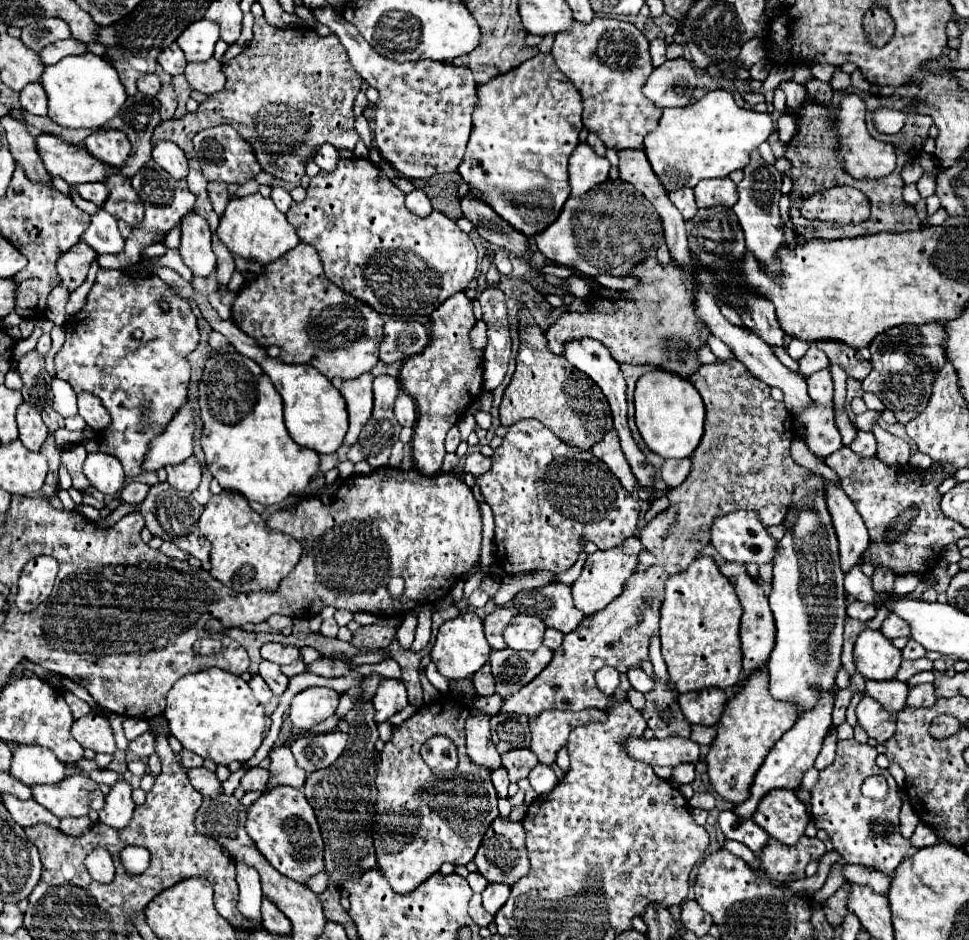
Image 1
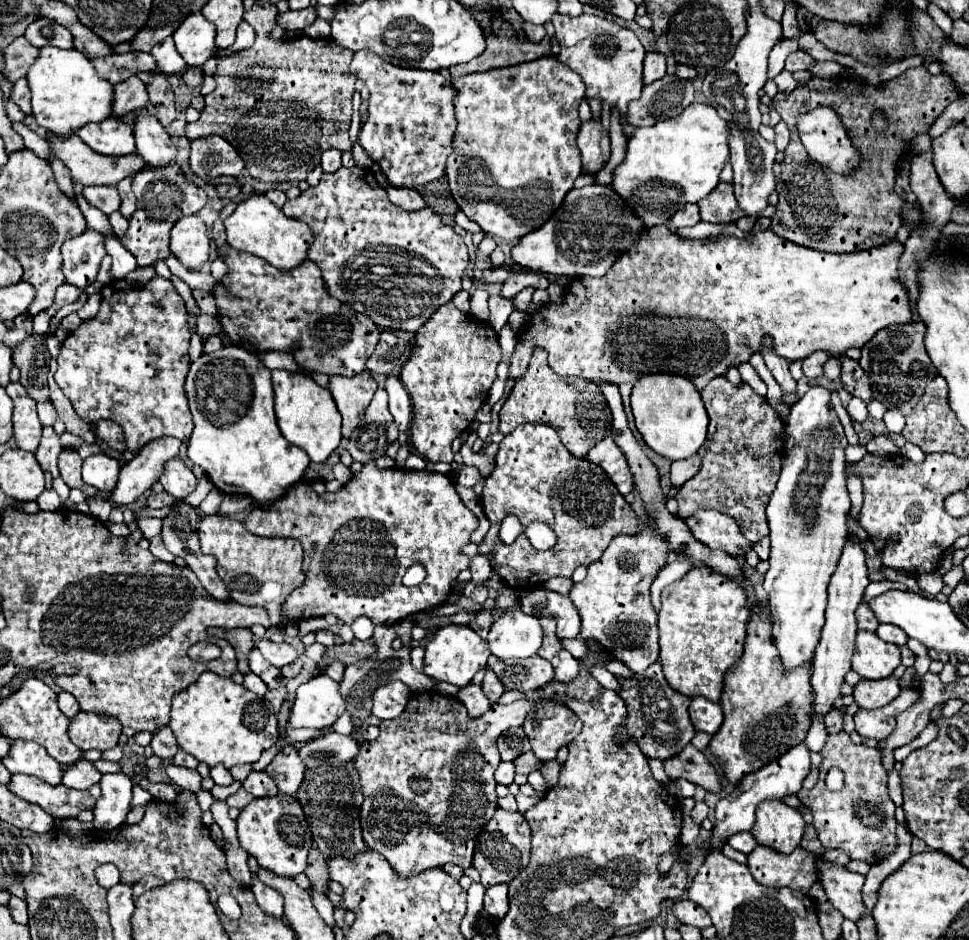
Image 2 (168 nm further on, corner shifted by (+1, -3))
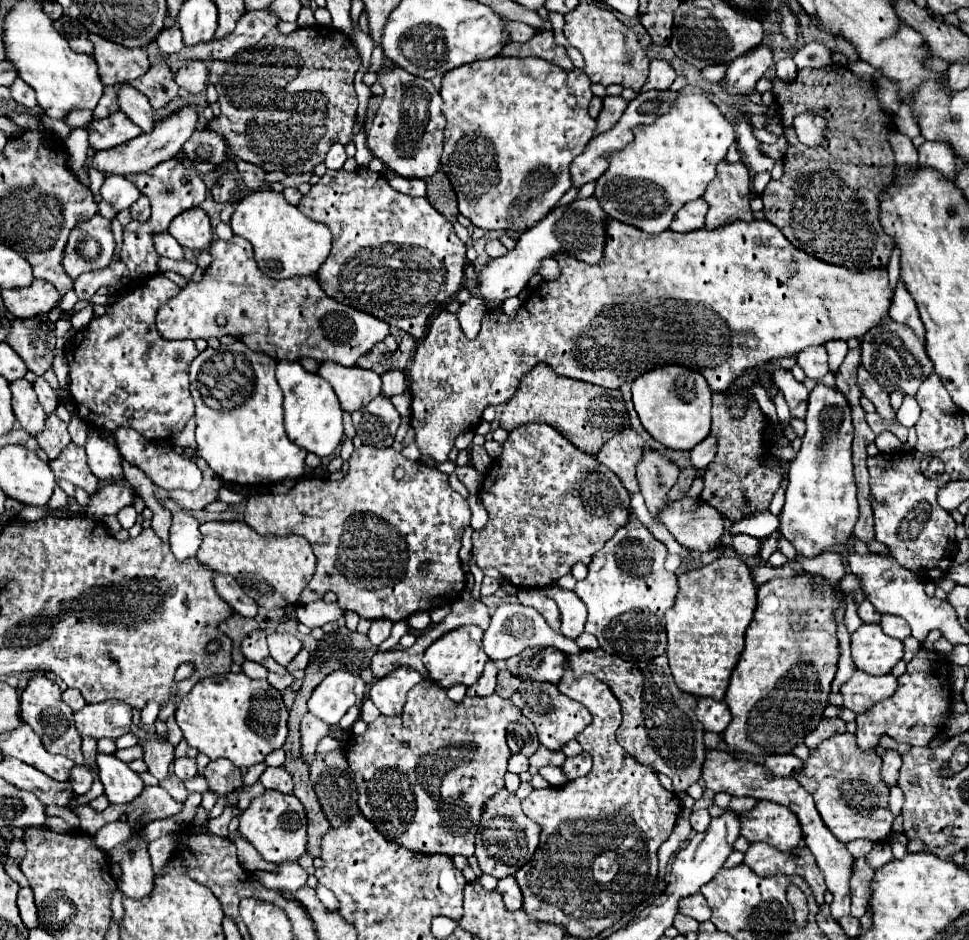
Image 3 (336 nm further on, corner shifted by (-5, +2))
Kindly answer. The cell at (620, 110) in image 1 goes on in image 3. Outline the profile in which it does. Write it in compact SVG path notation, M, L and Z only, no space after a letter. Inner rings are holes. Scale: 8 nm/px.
M582 1L574 11L566 13L566 25L564 35L572 47L576 47L586 61L584 73L590 77L590 81L598 81L602 85L618 83L622 87L630 87L634 91L640 91L648 77L648 65L650 59L646 57L644 49L640 47L634 31L620 23L612 11L598 7L596 3Z

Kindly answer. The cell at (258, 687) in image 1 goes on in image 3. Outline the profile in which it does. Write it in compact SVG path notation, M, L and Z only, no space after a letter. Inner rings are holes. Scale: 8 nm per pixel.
M244 661L242 673L246 673L248 677L254 677L254 679L266 679L266 675L268 675L266 667L260 663L254 663L254 661Z

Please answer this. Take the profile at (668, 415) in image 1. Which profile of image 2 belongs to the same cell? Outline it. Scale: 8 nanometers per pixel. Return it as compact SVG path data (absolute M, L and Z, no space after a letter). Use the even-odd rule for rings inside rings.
M672 374L642 376L632 388L632 414L644 442L668 460L684 460L694 456L706 440L708 414L700 392L692 382L688 382L688 378Z

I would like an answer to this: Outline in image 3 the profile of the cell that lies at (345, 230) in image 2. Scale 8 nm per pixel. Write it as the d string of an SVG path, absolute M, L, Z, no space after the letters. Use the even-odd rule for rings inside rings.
M358 167L350 173L344 169L328 169L302 197L298 209L312 221L320 221L332 231L332 253L316 275L322 291L328 297L374 315L406 331L416 341L422 341L434 311L458 293L464 279L466 245L454 233L452 223L442 217L426 197L402 195L390 189L380 173L374 173L366 167Z

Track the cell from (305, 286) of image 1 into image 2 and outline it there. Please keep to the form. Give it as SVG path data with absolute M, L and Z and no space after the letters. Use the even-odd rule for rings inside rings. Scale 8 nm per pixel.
M230 246L218 252L226 254L224 262L230 274L216 282L212 294L216 296L220 322L236 346L254 354L268 350L290 352L306 374L350 378L366 368L380 330L368 316L340 312L338 300L328 294L316 262L304 260L296 268L280 270L254 254L230 250ZM294 344L298 344L296 350L292 350Z

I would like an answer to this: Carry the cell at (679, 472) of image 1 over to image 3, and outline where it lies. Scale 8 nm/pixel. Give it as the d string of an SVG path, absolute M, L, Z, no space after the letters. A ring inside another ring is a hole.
M710 433L702 443L698 443L694 449L692 449L692 453L690 453L690 459L692 459L692 465L696 467L696 469L706 469L710 463L712 463L712 459L714 459L714 455L716 455L716 441L718 441L718 437L714 435L714 433Z

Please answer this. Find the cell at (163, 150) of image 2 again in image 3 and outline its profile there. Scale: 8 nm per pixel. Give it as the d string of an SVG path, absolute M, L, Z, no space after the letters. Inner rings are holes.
M122 85L118 89L118 105L120 105L120 111L126 113L142 131L152 129L154 125L152 107L148 105L146 97L142 97L142 93L138 93L132 85Z

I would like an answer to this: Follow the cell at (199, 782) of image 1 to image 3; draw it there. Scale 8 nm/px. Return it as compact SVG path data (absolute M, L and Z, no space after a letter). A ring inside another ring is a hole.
M180 757L174 761L174 773L182 779L182 781L188 781L192 777L198 775L198 769L196 769L196 761L190 759L190 757Z

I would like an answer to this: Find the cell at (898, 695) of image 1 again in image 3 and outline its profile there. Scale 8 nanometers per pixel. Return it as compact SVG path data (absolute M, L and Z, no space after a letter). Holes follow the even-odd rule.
M854 671L854 675L840 687L844 697L844 707L852 709L854 713L868 711L874 703L888 699L898 687L894 675L868 675L862 671Z

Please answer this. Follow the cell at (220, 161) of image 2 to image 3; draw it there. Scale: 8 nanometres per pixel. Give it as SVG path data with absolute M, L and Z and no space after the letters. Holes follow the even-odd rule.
M210 129L194 131L192 137L184 143L182 151L190 161L206 161L214 165L220 165L226 161L224 137Z

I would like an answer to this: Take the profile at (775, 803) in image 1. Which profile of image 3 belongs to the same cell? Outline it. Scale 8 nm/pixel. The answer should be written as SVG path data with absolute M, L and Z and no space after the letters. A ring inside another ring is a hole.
M758 801L750 811L740 813L740 835L754 841L764 841L778 851L790 851L802 839L798 819L784 805Z

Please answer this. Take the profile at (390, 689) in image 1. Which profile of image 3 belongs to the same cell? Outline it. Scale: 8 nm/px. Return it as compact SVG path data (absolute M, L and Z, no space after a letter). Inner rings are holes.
M402 665L392 673L388 673L386 677L378 679L374 685L370 685L368 699L380 709L382 715L390 715L390 717L400 715L406 701L406 693L418 681L422 681L422 675L416 669Z

